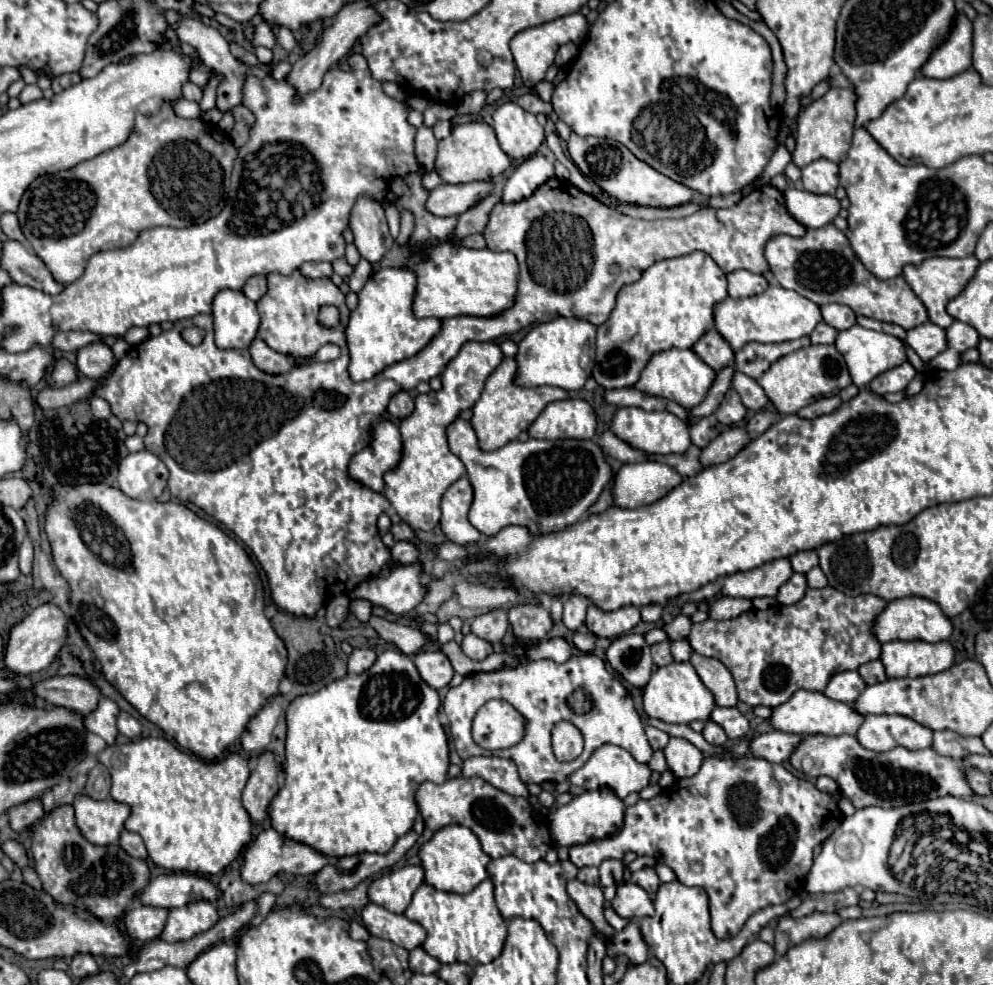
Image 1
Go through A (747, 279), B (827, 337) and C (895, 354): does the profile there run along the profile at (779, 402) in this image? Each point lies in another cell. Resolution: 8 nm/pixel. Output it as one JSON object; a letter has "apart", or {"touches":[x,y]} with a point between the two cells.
{"A":"apart","B":{"touches":[821,344]},"C":{"touches":[844,361]}}

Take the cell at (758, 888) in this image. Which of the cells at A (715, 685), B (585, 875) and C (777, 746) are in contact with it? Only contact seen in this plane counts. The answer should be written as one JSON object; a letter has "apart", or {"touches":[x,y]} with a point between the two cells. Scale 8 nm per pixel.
{"A":"apart","B":{"touches":[587,866]},"C":{"touches":[766,759]}}

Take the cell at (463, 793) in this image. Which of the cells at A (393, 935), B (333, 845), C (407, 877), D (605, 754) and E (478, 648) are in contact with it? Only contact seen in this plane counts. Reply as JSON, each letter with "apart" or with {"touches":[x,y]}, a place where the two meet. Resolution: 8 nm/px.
{"A":"apart","B":{"touches":[420,784]},"C":"apart","D":"apart","E":"apart"}

